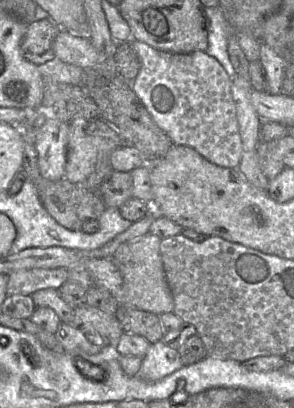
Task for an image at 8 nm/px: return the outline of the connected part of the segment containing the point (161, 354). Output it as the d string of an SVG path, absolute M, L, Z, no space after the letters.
M163 341L150 345L143 358L139 376L150 382L155 382L172 374L182 367L179 352Z

